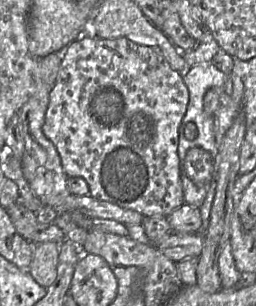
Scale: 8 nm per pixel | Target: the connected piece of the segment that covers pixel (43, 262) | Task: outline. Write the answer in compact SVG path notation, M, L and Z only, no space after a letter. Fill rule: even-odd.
M46 242L34 245L28 272L41 286L47 288L56 277L60 242Z

